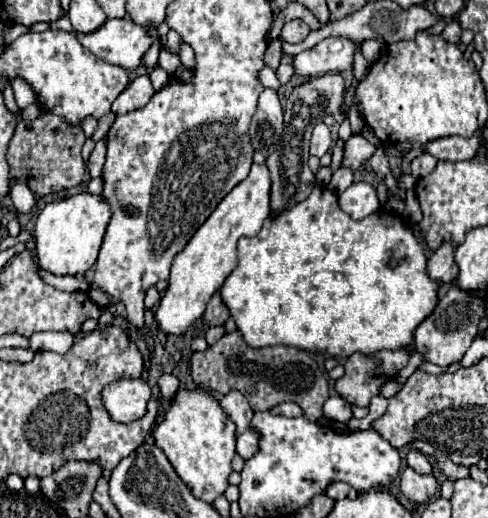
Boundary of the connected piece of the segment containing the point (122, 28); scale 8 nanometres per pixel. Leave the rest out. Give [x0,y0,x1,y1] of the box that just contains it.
[74,16,152,70]

